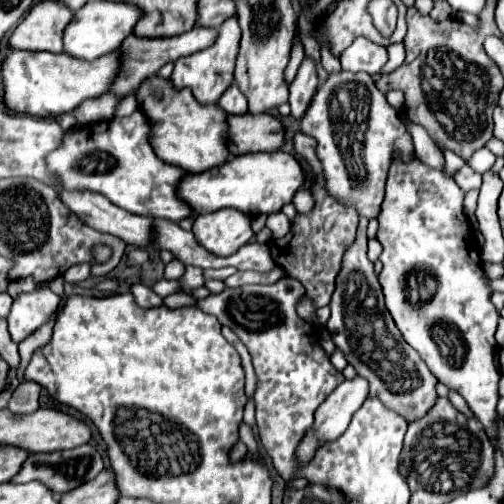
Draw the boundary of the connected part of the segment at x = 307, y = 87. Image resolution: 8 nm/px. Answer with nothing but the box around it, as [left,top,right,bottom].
[290,58,318,120]

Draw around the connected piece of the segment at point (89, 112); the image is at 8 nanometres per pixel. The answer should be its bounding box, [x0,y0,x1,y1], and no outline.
[70,96,120,124]

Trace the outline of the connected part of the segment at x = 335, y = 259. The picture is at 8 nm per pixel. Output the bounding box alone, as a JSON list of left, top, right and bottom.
[270,132,358,308]

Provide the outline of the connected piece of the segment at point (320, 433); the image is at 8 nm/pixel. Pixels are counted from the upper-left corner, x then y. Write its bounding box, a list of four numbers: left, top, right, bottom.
[298,376,368,464]

